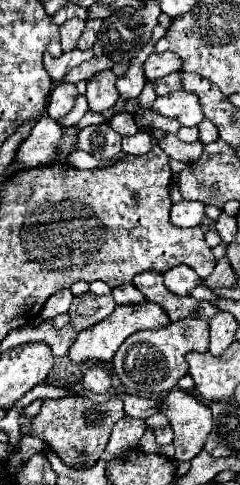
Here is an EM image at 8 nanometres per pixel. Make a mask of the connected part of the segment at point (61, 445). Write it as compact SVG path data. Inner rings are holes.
M64 397L64 399L44 399L40 413L32 419L30 435L42 439L52 451L60 455L60 459L72 467L78 459L78 453L88 453L90 467L100 459L100 453L108 445L108 437L116 421L124 417L124 405L118 399L110 399L106 403L96 403L88 397ZM86 413L100 413L102 417L94 423L86 421Z

